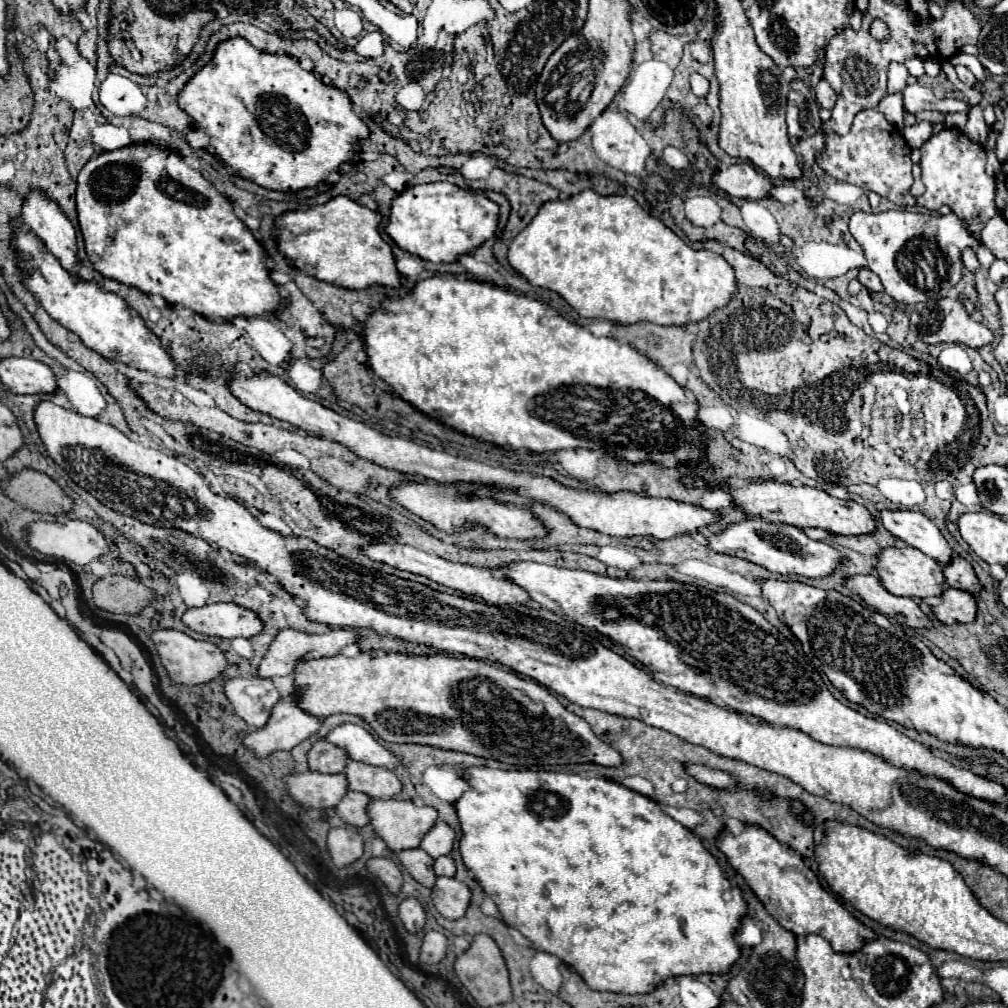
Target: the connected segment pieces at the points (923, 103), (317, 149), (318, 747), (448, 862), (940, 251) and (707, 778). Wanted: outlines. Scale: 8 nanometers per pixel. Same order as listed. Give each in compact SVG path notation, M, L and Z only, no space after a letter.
M910 84L902 90L902 98L904 98L904 108L910 114L918 114L924 110L932 108L932 102L936 100L936 96L932 94L930 88L920 86L920 84Z
M234 36L234 38L228 38L224 42L220 42L216 48L214 48L214 54L212 54L212 60L202 66L186 84L184 88L178 92L178 104L180 108L192 118L196 120L196 124L210 136L210 146L216 150L218 158L228 166L232 168L236 174L240 174L242 178L246 180L252 180L256 182L258 186L262 188L268 188L268 190L280 190L280 192L298 192L302 188L312 188L316 186L318 182L324 182L328 178L328 174L332 170L340 170L340 164L344 162L352 162L352 156L354 156L354 142L356 140L364 140L368 136L368 126L362 122L362 118L354 112L352 108L352 102L348 98L346 92L342 90L336 90L332 86L326 86L314 72L306 72L300 68L298 60L292 58L292 56L286 56L286 54L270 54L270 52L262 52L258 48L254 48L248 40L244 40L242 36Z
M318 740L308 752L308 768L324 774L340 774L344 772L348 756L342 748L328 744L326 740Z
M438 856L434 860L434 874L436 876L454 876L454 872L456 872L456 866L450 856Z
M888 210L882 214L856 212L850 218L850 234L862 246L868 270L878 274L884 290L902 304L944 298L946 292L962 278L962 250L978 242L968 236L954 212L948 216L908 210Z
M690 764L688 772L696 780L700 780L702 784L708 784L708 786L714 786L714 788L732 788L732 784L736 784L736 780L732 780L732 776L728 776L726 772L704 768L700 764Z

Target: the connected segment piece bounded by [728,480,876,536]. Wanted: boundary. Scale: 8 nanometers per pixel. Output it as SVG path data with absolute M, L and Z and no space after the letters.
M764 480L764 482L748 482L740 488L730 488L730 496L738 508L742 508L746 514L758 514L760 518L768 522L782 522L792 524L798 528L822 528L832 534L844 534L844 536L860 536L874 530L876 522L870 516L870 512L852 502L852 500L838 500L828 496L822 490L808 488L808 486L792 486L782 484L776 480Z

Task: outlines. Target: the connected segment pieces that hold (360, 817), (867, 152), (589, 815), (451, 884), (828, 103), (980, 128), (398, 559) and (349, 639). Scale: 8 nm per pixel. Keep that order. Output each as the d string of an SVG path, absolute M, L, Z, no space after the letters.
M346 792L344 798L340 800L340 804L336 806L336 814L350 826L356 828L364 828L368 824L368 806L370 798L364 796L362 792Z
M862 110L856 114L852 128L846 136L838 136L834 132L826 134L826 152L818 158L818 164L834 178L842 182L850 182L864 190L878 192L888 198L896 206L912 208L916 206L916 196L910 194L912 178L912 148L906 144L904 136L898 128L892 128L876 110Z
M480 766L480 768L466 768L464 770L464 780L472 786L468 792L464 792L456 802L456 814L458 814L458 822L460 822L460 828L462 828L462 840L460 840L460 854L462 854L462 860L464 864L468 866L468 870L476 876L476 880L480 882L480 886L484 888L484 894L488 898L492 898L502 914L502 920L516 928L522 936L526 936L532 946L536 950L544 950L548 954L554 954L558 956L564 964L568 964L570 968L574 968L582 980L592 988L592 990L608 990L608 992L622 992L622 994L644 994L644 992L652 992L652 988L656 988L658 984L662 984L666 978L670 976L696 976L696 974L704 974L704 972L710 972L710 974L722 974L722 972L728 972L728 968L740 958L740 948L734 940L736 936L736 930L738 930L738 924L740 924L740 918L748 914L748 908L746 908L746 902L742 898L742 892L738 888L732 888L730 882L722 876L720 872L720 866L716 862L716 858L702 846L702 842L694 836L692 830L688 830L686 826L682 826L680 822L676 822L674 818L670 818L666 812L662 812L662 808L648 800L646 796L618 784L618 782L610 782L606 778L596 778L596 776L582 776L582 774L564 774L564 772L546 772L546 770L500 770L500 768L486 768L486 766Z
M438 878L434 888L430 890L430 896L436 910L448 920L462 918L470 902L468 886L458 882L456 878Z
M824 78L818 82L818 86L814 88L814 92L816 92L818 104L820 104L822 108L828 108L828 110L834 108L834 104L836 104L836 92L832 90L832 86L830 86Z
M974 106L968 114L968 124L966 128L962 130L972 142L976 144L986 144L986 136L988 136L988 126L986 126L986 120L982 116L982 106Z
M376 542L376 544L368 544L362 546L362 552L376 562L394 566L398 570L406 570L412 574L420 574L426 576L446 588L458 590L464 596L474 596L474 598L482 598L488 604L494 606L510 606L510 604L526 604L528 602L528 594L522 588L516 588L516 584L508 584L506 580L500 580L498 576L494 576L490 570L482 570L482 568L472 568L468 564L452 564L436 554L426 554L424 550L418 550L414 546L408 544L384 544L384 542Z
M284 628L276 634L276 638L270 642L270 648L266 652L266 656L262 658L260 666L258 666L258 676L262 678L274 678L274 676L288 676L292 674L292 668L300 662L300 660L312 660L312 658L324 658L324 656L334 656L338 654L344 646L354 644L358 638L358 634L354 630L330 630L326 634L306 634L306 632L298 632L292 628Z

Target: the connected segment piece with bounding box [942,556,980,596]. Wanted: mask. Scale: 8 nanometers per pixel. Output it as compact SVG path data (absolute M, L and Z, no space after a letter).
M952 556L950 564L946 564L942 570L948 586L972 592L976 596L976 588L980 588L980 584L976 584L976 574L972 572L970 562L966 562L962 556Z

